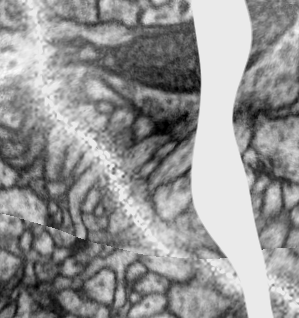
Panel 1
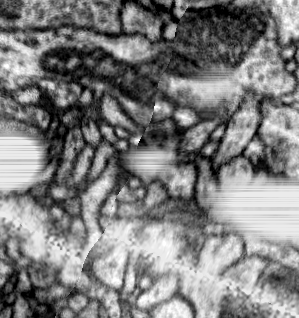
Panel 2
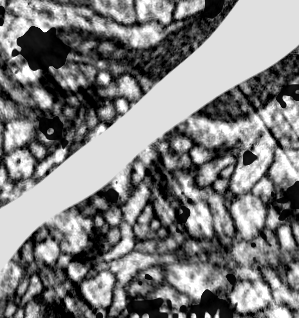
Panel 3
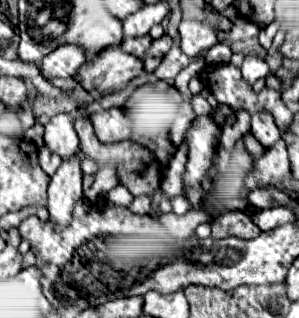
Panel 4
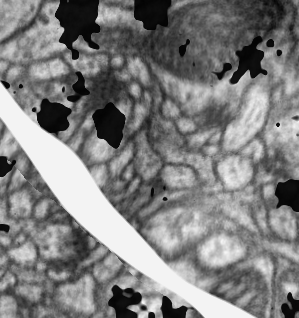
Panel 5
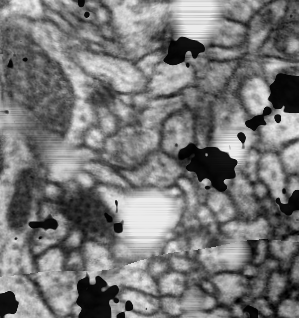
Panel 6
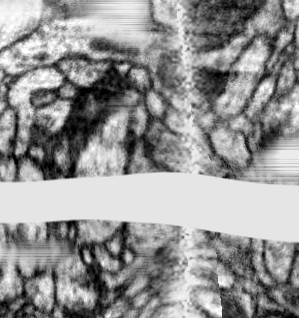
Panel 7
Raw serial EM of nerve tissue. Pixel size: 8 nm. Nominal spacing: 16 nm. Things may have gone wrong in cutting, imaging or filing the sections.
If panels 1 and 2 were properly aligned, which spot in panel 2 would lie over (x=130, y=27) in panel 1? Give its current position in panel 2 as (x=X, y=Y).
(x=153, y=42)

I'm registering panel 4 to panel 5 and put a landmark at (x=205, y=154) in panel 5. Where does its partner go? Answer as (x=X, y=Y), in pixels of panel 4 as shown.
(x=91, y=161)

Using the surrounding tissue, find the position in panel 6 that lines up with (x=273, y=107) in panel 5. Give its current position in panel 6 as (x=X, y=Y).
(x=110, y=52)

